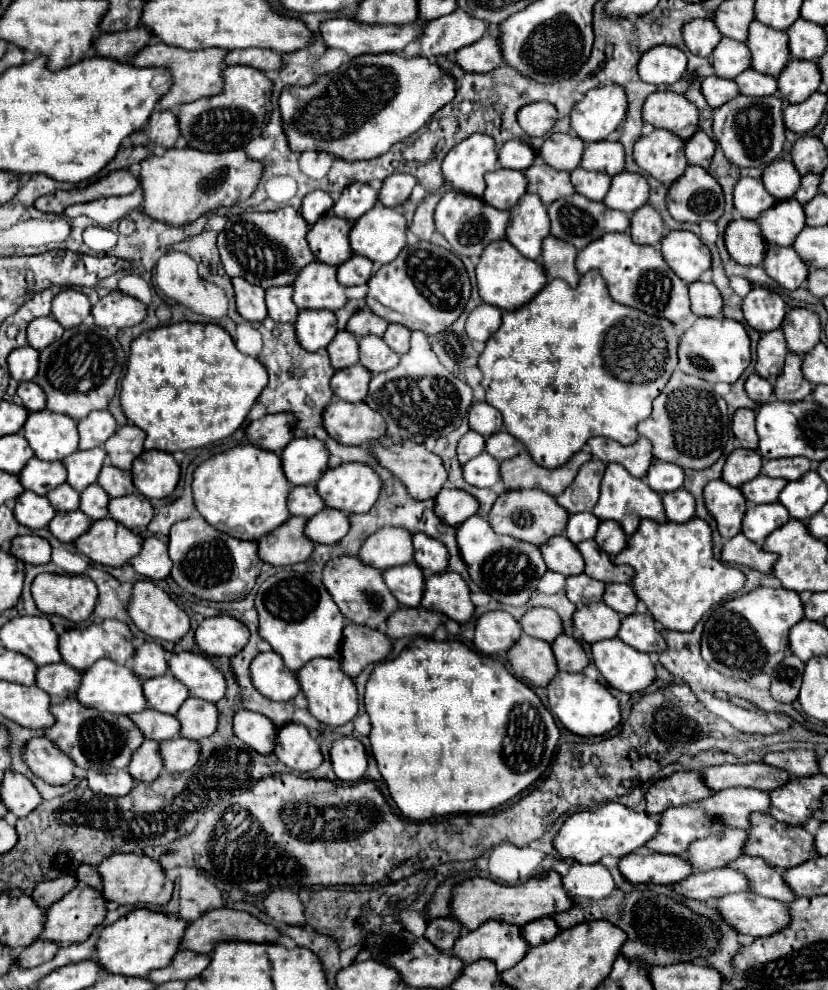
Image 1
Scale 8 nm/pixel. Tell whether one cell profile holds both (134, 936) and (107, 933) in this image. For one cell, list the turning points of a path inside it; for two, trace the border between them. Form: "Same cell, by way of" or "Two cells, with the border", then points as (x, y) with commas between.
Same cell, by way of (120, 934)

